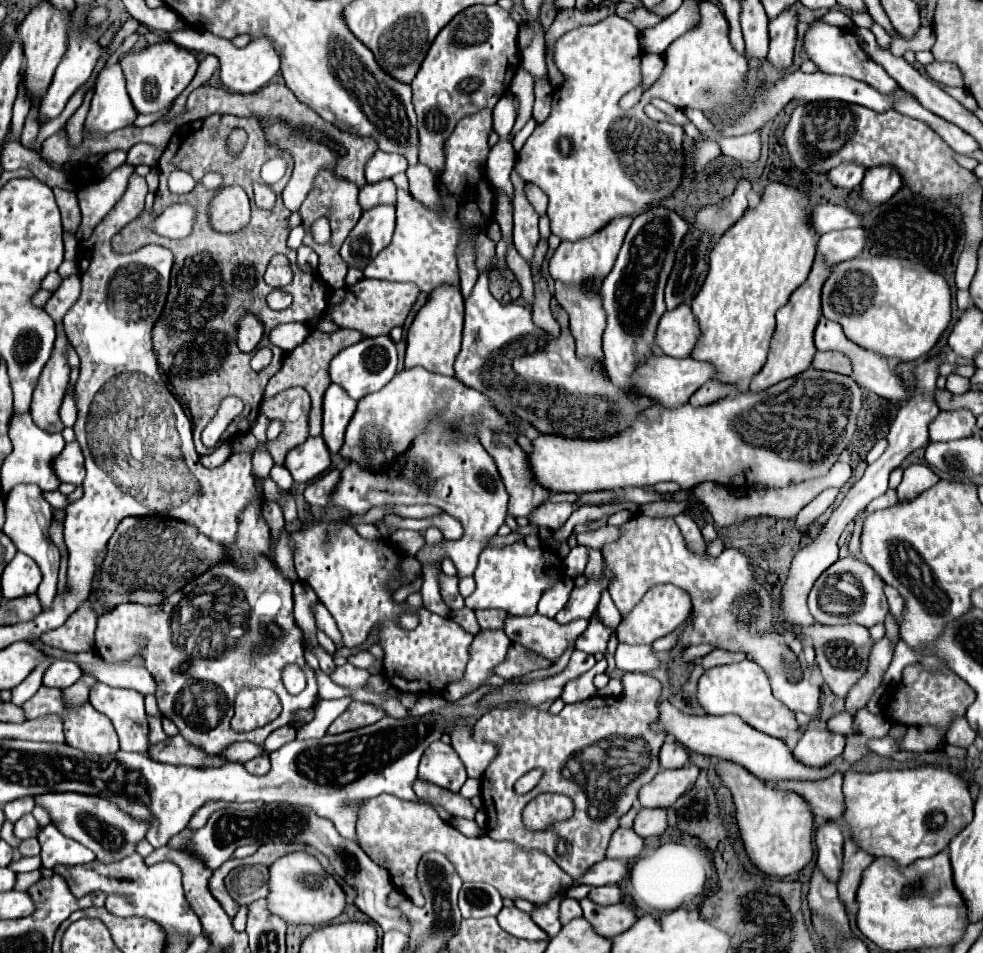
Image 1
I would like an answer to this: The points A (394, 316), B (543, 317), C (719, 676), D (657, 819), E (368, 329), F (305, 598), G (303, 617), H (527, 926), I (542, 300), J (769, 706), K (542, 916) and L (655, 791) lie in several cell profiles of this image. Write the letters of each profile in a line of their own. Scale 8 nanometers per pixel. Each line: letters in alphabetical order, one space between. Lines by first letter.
A E
B I
C J
D
F G
H
K
L

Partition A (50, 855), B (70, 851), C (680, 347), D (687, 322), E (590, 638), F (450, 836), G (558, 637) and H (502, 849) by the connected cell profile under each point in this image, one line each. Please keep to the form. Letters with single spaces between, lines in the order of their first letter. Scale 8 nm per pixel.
A B
C D
E
F H
G

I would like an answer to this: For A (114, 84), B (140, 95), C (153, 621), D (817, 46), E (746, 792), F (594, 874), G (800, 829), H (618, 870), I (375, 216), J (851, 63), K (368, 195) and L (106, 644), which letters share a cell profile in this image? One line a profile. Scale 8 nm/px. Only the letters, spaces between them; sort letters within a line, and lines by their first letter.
A
B
C L
D J
E G
F H
I
K

